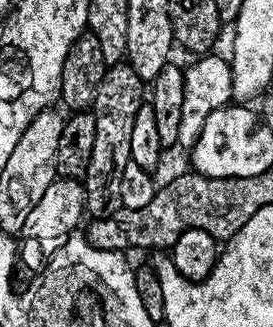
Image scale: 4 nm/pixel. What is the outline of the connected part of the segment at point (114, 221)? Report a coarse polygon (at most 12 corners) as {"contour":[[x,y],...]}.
{"contour":[[187,172],[144,208],[94,218],[96,248],[162,252],[185,230],[228,240],[250,178]]}

